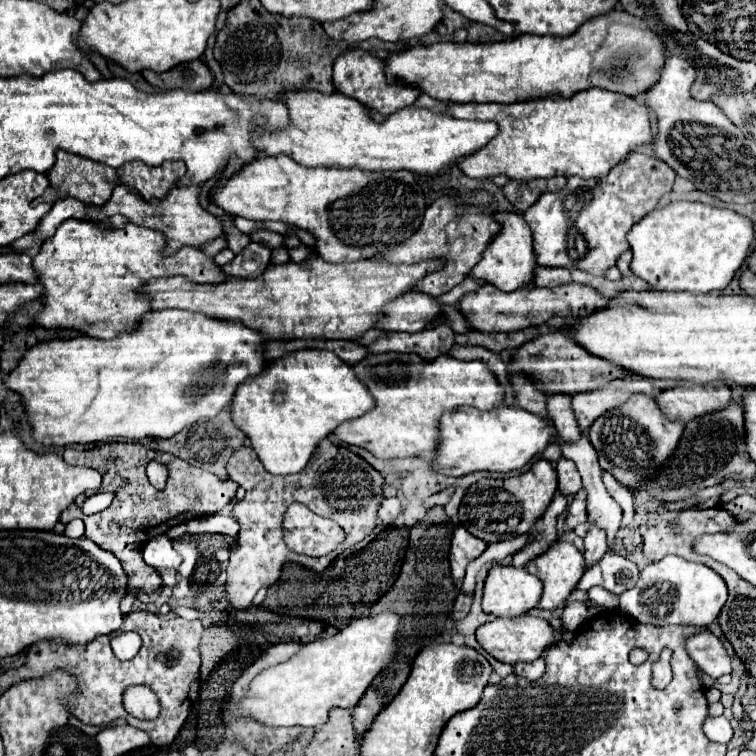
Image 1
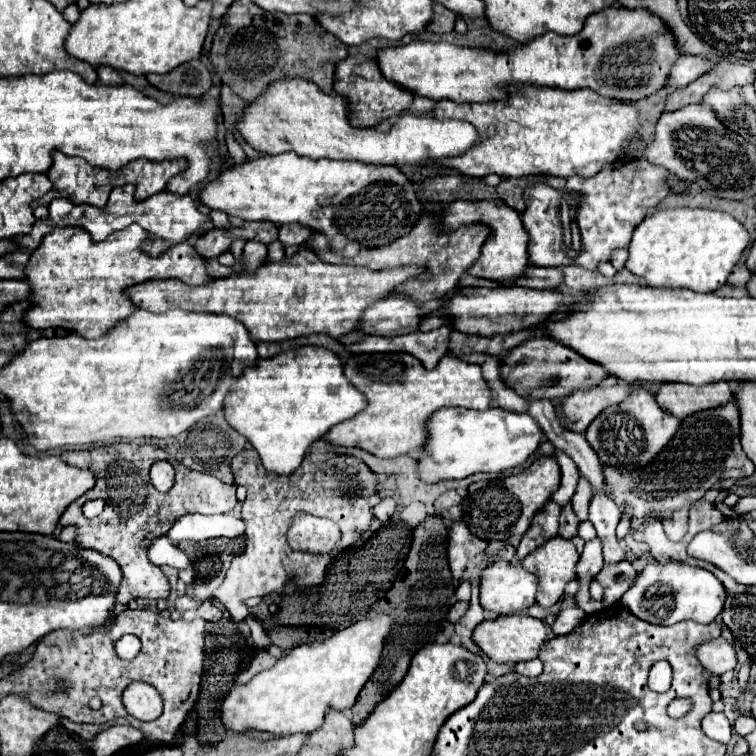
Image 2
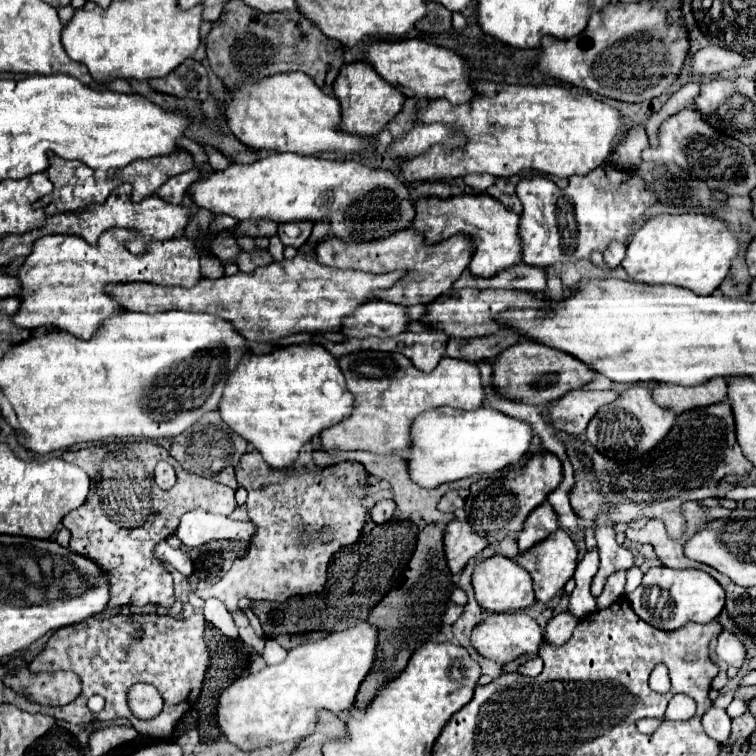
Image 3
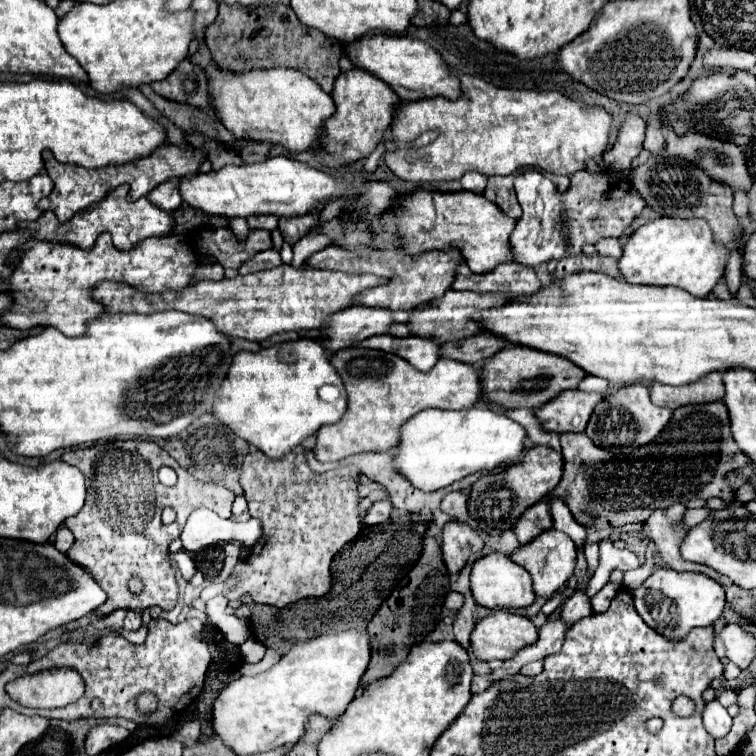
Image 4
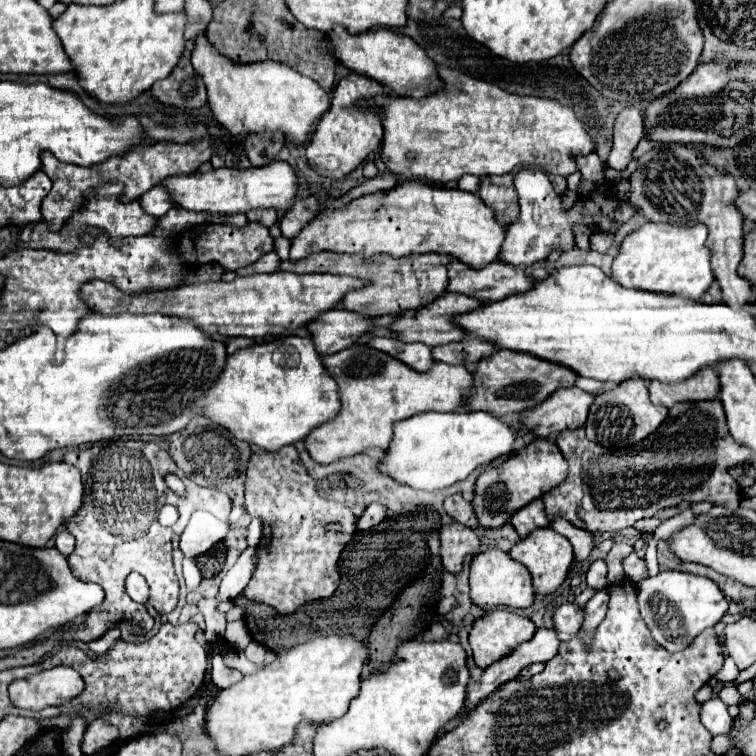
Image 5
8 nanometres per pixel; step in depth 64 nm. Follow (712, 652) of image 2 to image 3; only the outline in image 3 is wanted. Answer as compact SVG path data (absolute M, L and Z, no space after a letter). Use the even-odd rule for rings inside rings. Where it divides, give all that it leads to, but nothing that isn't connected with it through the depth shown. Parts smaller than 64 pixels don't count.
M724 630L718 636L718 646L716 646L712 658L720 666L736 666L736 668L740 668L744 658L746 658L746 646L744 646L744 642L740 642L736 638L736 634Z

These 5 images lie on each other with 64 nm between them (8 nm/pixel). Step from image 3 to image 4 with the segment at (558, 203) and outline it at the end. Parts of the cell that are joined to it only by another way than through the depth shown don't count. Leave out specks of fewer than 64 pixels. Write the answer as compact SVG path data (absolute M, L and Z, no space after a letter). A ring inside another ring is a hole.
M526 170L516 176L514 188L522 206L522 218L510 234L510 244L514 262L524 266L580 254L584 244L596 244L600 238L620 238L646 206L628 182L614 182L610 172L576 172L572 186L566 192L558 192L554 182L542 172Z

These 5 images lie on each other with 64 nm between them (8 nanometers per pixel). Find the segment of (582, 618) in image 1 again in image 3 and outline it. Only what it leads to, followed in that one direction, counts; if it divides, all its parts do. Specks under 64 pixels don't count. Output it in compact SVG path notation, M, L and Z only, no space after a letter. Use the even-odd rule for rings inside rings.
M560 612L560 614L556 614L554 618L550 618L548 624L546 624L546 632L544 632L544 640L542 640L540 648L546 646L546 644L562 646L562 644L572 636L572 630L574 630L574 626L576 626L578 622L580 622L580 620L576 620L576 618L574 618L572 614L568 614L568 612Z

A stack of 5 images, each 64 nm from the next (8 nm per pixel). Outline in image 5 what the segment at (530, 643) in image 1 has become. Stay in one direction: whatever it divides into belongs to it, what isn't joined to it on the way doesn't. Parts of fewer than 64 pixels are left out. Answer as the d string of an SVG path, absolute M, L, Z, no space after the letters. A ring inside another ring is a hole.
M492 610L476 618L470 630L470 646L478 668L486 668L492 662L506 656L512 648L532 640L536 626L508 610Z

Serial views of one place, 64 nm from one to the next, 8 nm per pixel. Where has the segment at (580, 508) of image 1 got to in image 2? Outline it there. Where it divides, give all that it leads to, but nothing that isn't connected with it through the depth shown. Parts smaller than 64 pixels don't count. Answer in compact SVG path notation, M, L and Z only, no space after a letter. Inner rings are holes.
M580 476L576 494L572 496L572 508L574 508L574 512L576 512L576 516L578 516L580 520L586 520L586 518L588 518L588 504L590 504L592 494L594 494L592 490L594 490L594 488L590 486L590 482L588 482L584 476Z

